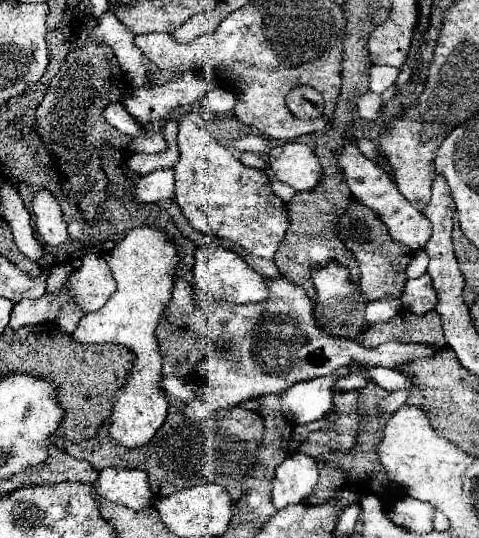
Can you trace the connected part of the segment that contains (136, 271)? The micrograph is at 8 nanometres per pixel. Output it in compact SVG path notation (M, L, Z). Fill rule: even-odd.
M144 224L132 228L124 236L124 240L118 242L110 254L106 254L106 262L118 282L118 290L116 294L112 294L104 308L82 318L72 336L84 344L124 344L136 354L136 370L132 370L128 386L124 386L124 390L120 390L120 394L116 396L116 406L110 416L108 428L110 436L118 444L126 448L138 448L150 442L156 430L164 424L168 412L168 400L160 390L162 358L154 330L166 308L166 302L172 298L172 274L180 264L180 258L162 230Z

